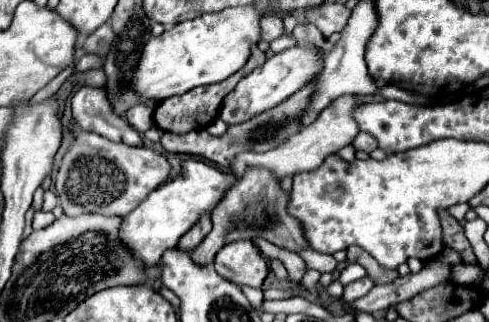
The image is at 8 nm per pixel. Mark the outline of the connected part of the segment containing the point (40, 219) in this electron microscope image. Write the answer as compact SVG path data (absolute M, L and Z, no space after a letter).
M39 210L39 212L35 214L35 218L33 218L33 230L47 228L47 226L49 226L53 220L55 220L53 212L43 212L43 210Z

